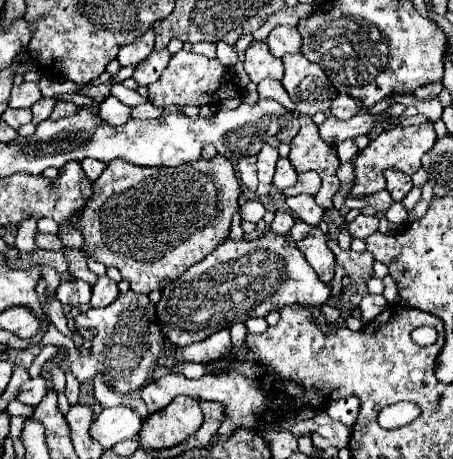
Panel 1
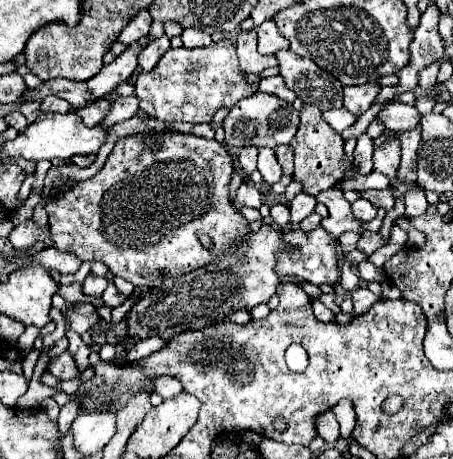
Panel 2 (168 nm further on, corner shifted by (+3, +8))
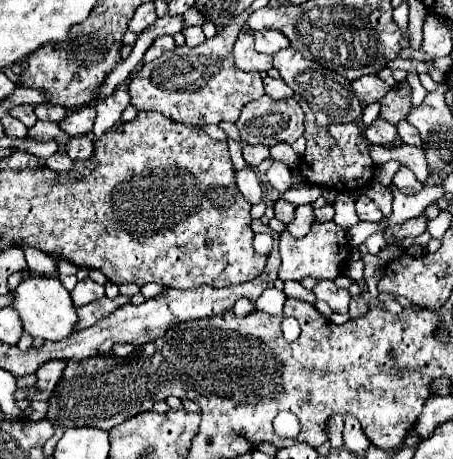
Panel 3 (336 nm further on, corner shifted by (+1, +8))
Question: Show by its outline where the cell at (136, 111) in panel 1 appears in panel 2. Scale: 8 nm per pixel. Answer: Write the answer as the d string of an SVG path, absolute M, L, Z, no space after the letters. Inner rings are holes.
M115 96L113 98L113 106L109 110L109 114L105 116L105 120L101 124L117 124L123 122L127 118L133 118L139 110L139 100L137 96Z

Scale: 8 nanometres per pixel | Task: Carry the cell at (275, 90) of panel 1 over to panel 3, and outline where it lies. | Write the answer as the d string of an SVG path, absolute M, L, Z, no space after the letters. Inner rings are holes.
M263 78L263 86L265 86L265 94L271 98L287 98L293 96L291 88L283 82L283 80L275 80L275 78Z

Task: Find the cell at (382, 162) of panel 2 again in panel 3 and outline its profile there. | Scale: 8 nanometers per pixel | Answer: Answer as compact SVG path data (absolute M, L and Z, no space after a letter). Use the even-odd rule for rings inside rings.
M379 116L379 118L375 118L375 120L367 126L365 138L367 138L371 144L387 144L387 142L391 142L391 140L397 138L397 128Z

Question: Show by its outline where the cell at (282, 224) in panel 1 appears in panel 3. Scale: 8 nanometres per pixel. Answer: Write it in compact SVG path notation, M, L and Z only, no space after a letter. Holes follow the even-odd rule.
M277 200L275 204L275 218L289 224L293 220L293 214L295 214L295 206L287 200Z

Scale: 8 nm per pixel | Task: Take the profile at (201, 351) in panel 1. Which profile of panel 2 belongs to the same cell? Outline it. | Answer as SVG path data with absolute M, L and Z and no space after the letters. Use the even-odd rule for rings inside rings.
M151 336L151 338L145 338L145 340L139 340L135 346L131 346L131 350L129 350L129 358L131 360L141 360L141 358L147 358L147 356L151 356L153 352L157 352L159 348L165 348L169 342L167 340L163 340L163 338L155 338L155 336Z

